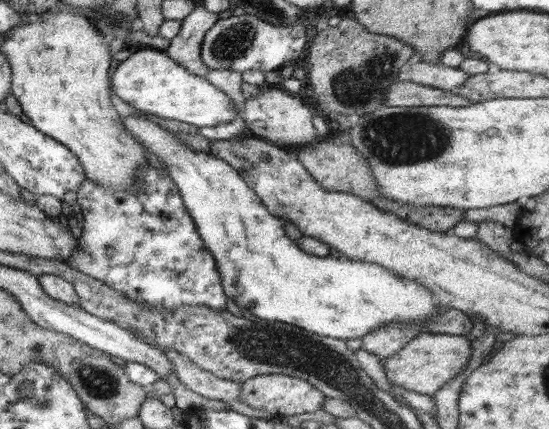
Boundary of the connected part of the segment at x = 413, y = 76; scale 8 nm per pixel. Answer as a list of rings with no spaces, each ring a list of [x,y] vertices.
[[[415,58],[408,74],[413,83],[450,91],[458,90],[469,77],[467,72],[459,68],[450,68],[440,62],[438,64],[418,62]]]

